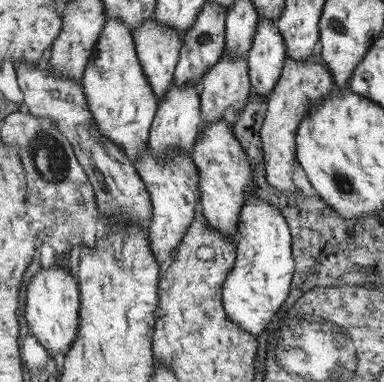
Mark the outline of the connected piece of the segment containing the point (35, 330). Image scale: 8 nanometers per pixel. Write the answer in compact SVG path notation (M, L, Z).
M56 265L50 269L40 269L24 289L26 289L24 319L30 333L46 349L48 357L68 353L80 331L80 289L72 279L70 269L66 271Z

